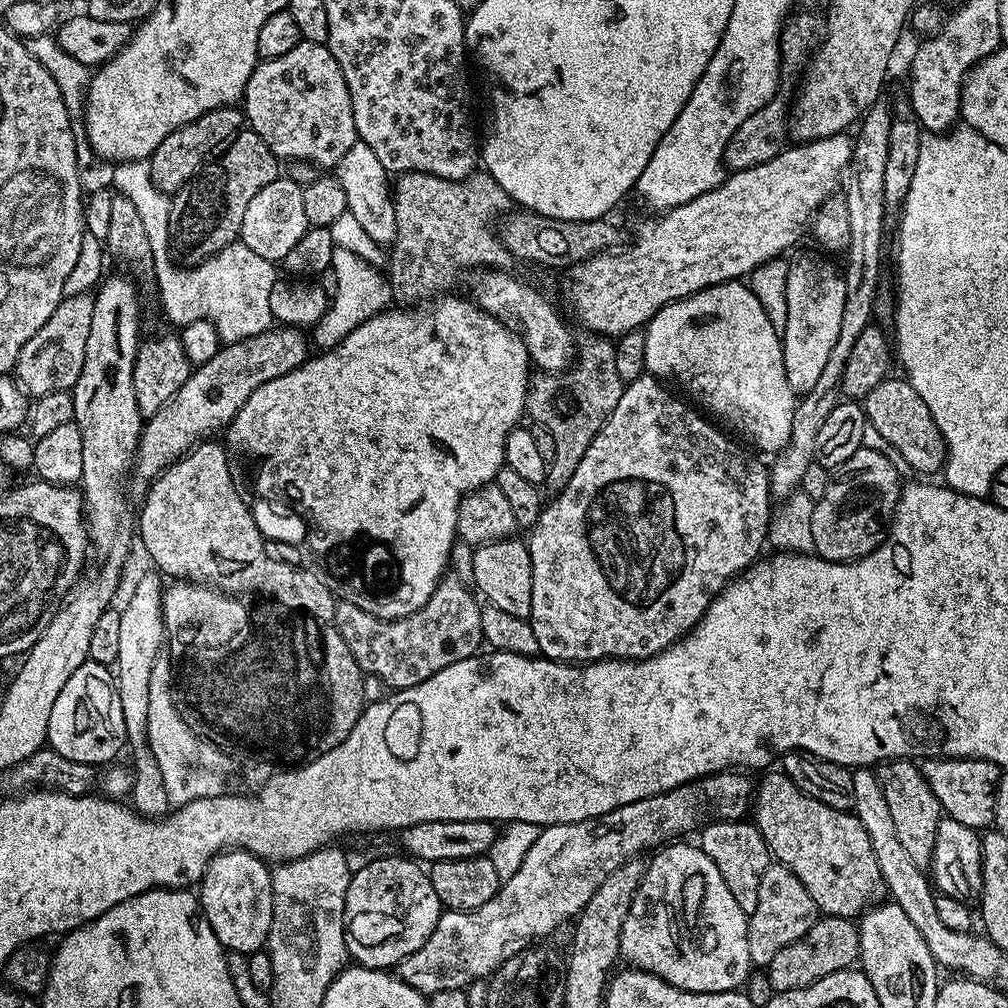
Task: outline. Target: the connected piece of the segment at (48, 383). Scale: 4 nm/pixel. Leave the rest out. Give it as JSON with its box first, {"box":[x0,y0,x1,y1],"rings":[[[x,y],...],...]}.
{"box":[14,292,95,398],"rings":[[[88,292],[65,296],[54,314],[50,314],[46,326],[42,326],[42,330],[38,330],[38,334],[24,344],[14,370],[21,387],[29,395],[39,398],[54,390],[73,389],[84,364],[86,340],[90,338],[95,305],[95,299]]]}

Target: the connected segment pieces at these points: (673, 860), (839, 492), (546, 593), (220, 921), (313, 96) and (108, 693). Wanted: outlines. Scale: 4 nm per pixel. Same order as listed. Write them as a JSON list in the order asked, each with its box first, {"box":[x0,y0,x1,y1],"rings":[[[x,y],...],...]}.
[{"box":[642,842,754,992],"rings":[[[672,842],[667,846],[661,847],[659,851],[655,853],[656,856],[642,872],[642,880],[645,885],[648,886],[660,886],[656,884],[665,884],[665,888],[662,888],[660,897],[665,902],[675,902],[678,906],[678,914],[676,920],[680,920],[680,940],[684,944],[684,961],[680,964],[673,966],[671,970],[663,973],[663,980],[668,984],[672,984],[675,988],[681,988],[687,992],[735,992],[741,987],[740,983],[748,976],[748,971],[754,968],[752,959],[750,958],[750,942],[748,941],[748,918],[749,913],[742,910],[742,906],[738,906],[738,902],[734,902],[734,894],[730,894],[730,886],[726,886],[726,882],[722,882],[722,874],[718,874],[718,866],[714,866],[714,862],[710,862],[710,858],[700,849],[695,843],[684,844],[688,842]]]},{"box":[806,447,896,560],"rings":[[[860,447],[853,456],[846,458],[846,462],[836,467],[826,492],[813,503],[806,532],[812,535],[815,555],[824,560],[857,560],[872,552],[881,542],[880,511],[896,480],[892,477],[891,462],[878,449],[868,447]]]},{"box":[527,374,774,662],"rings":[[[647,374],[625,387],[622,398],[618,398],[618,406],[614,406],[608,421],[594,442],[590,442],[582,462],[578,462],[574,478],[570,478],[566,487],[559,489],[557,496],[560,497],[541,511],[540,521],[531,529],[532,540],[527,541],[534,574],[530,623],[534,638],[538,638],[539,655],[545,660],[595,662],[603,658],[643,658],[663,651],[685,632],[691,631],[704,615],[704,609],[710,603],[708,580],[714,579],[727,564],[740,563],[744,566],[755,561],[758,556],[756,551],[764,544],[764,535],[769,535],[770,517],[774,511],[770,503],[769,469],[765,465],[763,468],[754,457],[747,456],[738,445],[731,444],[711,424],[711,419],[705,418],[695,407],[687,408],[664,388],[667,387],[661,381]]]},{"box":[198,850,272,954],"rings":[[[226,850],[216,856],[198,885],[198,899],[210,930],[225,950],[251,954],[267,945],[272,925],[272,874],[259,856],[239,850]]]},{"box":[242,40,358,166],"rings":[[[301,40],[298,46],[294,46],[294,50],[290,50],[290,54],[282,54],[282,58],[257,63],[248,80],[248,90],[242,97],[242,111],[251,131],[257,132],[264,139],[266,146],[270,146],[270,150],[277,158],[296,156],[292,158],[307,158],[317,165],[320,163],[336,166],[358,143],[350,90],[327,44]]]},{"box":[47,659,126,766],"rings":[[[87,659],[74,674],[70,675],[58,698],[54,698],[54,710],[50,710],[47,743],[64,758],[97,766],[104,766],[107,760],[112,760],[119,754],[120,747],[122,749],[125,747],[126,722],[122,718],[122,702],[118,702],[113,673],[105,665]]]}]

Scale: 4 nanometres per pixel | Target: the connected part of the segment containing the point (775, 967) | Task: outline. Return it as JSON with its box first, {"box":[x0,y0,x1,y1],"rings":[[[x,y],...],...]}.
{"box":[766,915,859,992],"rings":[[[825,915],[800,939],[774,954],[766,972],[773,991],[787,992],[810,985],[833,972],[851,969],[859,961],[859,927],[849,917]]]}

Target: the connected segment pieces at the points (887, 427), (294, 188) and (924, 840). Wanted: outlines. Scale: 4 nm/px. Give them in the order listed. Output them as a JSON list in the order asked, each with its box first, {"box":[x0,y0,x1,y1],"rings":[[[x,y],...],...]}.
[{"box":[862,378,948,473],"rings":[[[885,378],[863,397],[862,407],[867,423],[909,464],[920,472],[939,473],[948,459],[948,446],[930,414],[930,406],[918,398],[907,379]]]},{"box":[238,178,309,262],"rings":[[[281,178],[270,182],[270,186],[262,186],[262,190],[250,198],[246,214],[242,217],[242,230],[238,240],[262,258],[283,262],[286,254],[290,254],[290,250],[298,243],[298,238],[302,238],[309,227],[304,206],[304,188],[291,178]]]},{"box":[880,759,942,869],"rings":[[[911,759],[894,760],[883,765],[884,772],[880,776],[882,794],[886,794],[886,807],[890,810],[894,830],[898,830],[898,842],[910,854],[910,862],[923,869],[926,862],[931,861],[935,850],[935,836],[942,819],[938,798],[930,790],[919,767],[916,768]]]}]

